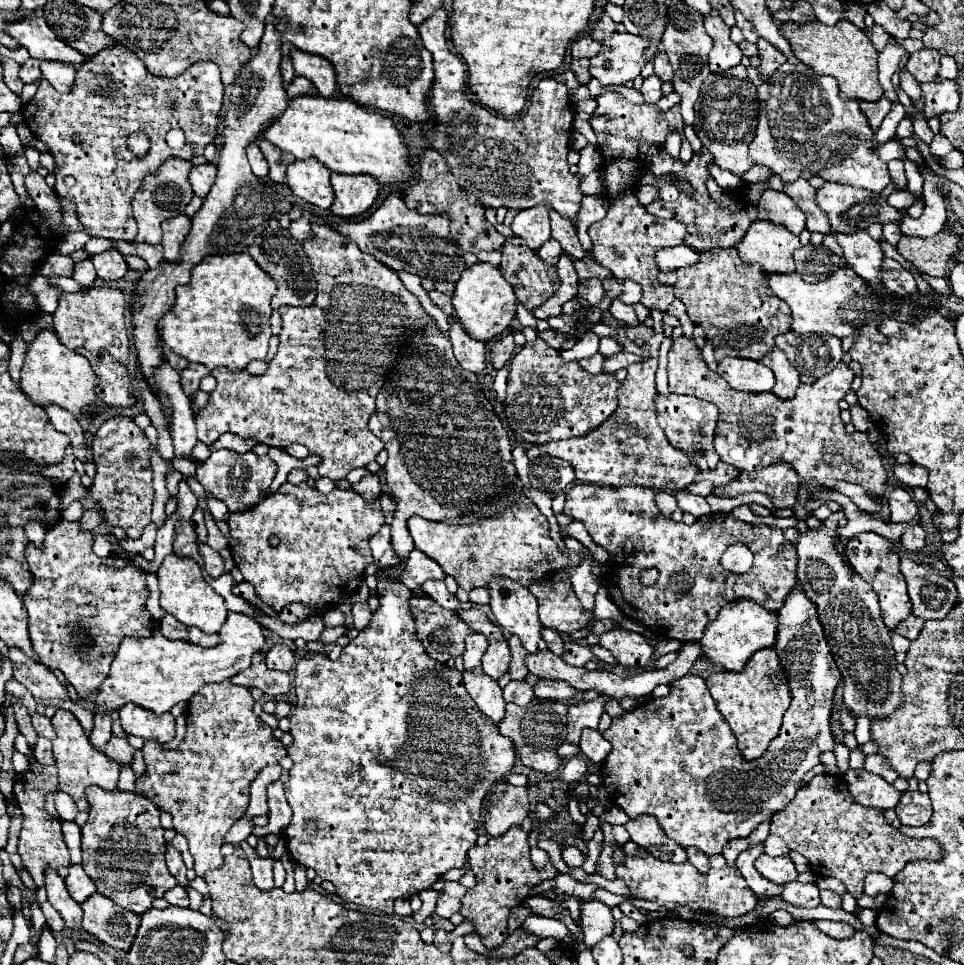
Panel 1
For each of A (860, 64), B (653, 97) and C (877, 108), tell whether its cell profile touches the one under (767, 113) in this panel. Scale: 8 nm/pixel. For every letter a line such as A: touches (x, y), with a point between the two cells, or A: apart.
A: touches (826, 75)
B: apart
C: touches (865, 116)

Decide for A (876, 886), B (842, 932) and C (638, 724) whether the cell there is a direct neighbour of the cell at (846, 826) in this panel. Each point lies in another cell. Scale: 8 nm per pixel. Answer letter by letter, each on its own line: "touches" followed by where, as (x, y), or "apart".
A: touches (875, 871)
B: apart
C: touches (787, 805)

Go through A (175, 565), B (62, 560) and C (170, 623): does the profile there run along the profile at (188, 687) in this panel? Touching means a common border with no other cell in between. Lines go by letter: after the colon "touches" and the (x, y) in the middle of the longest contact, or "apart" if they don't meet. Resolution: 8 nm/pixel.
A: touches (224, 622)
B: touches (116, 654)
C: touches (170, 639)

